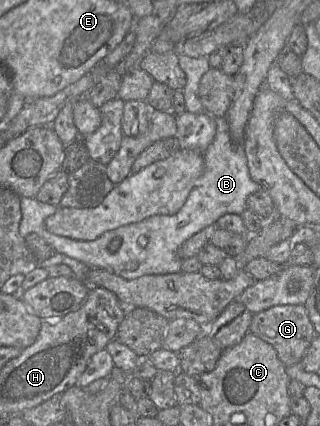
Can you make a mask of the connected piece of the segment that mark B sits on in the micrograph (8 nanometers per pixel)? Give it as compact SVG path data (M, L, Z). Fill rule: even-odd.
M226 117L215 118L215 121L216 134L214 140L203 152L204 171L177 213L154 215L139 222L107 231L95 240L83 241L55 235L45 229L45 219L54 214L58 206L40 202L36 198L20 197L22 213L19 225L20 235L24 239L29 234L35 233L50 244L57 253L74 258L90 268L108 270L127 280L144 275L170 274L181 271L181 263L184 259L178 256L180 246L197 232L209 225L216 224L222 215L226 213L240 215L247 209L246 200L248 196L261 190L260 185L250 177L242 144L235 143L231 138ZM139 236L148 238L145 247L141 247L138 243ZM115 238L120 238L122 244L117 252L111 253L108 246ZM129 261L138 262L135 270L125 269L125 265Z

